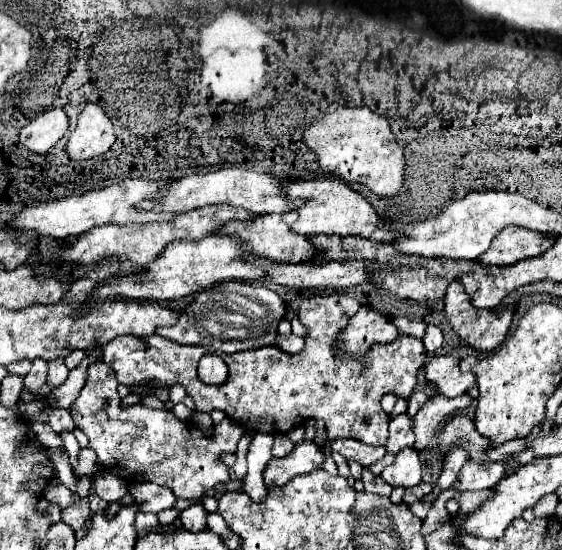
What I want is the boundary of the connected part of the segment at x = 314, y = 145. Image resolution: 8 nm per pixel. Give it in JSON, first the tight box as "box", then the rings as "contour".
{"box":[303,103,403,197],"contour":[[[333,103],[321,119],[305,129],[303,139],[309,149],[319,155],[323,169],[341,175],[347,183],[363,183],[381,197],[393,197],[403,187],[403,149],[399,147],[389,121],[369,107],[345,107]]]}

